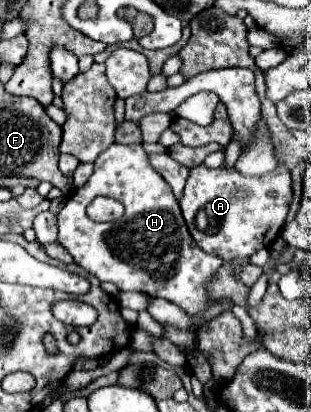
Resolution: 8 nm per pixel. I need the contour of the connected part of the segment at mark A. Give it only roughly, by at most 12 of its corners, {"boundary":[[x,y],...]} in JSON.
{"boundary":[[197,165],[179,205],[197,245],[229,261],[277,241],[291,173]]}

